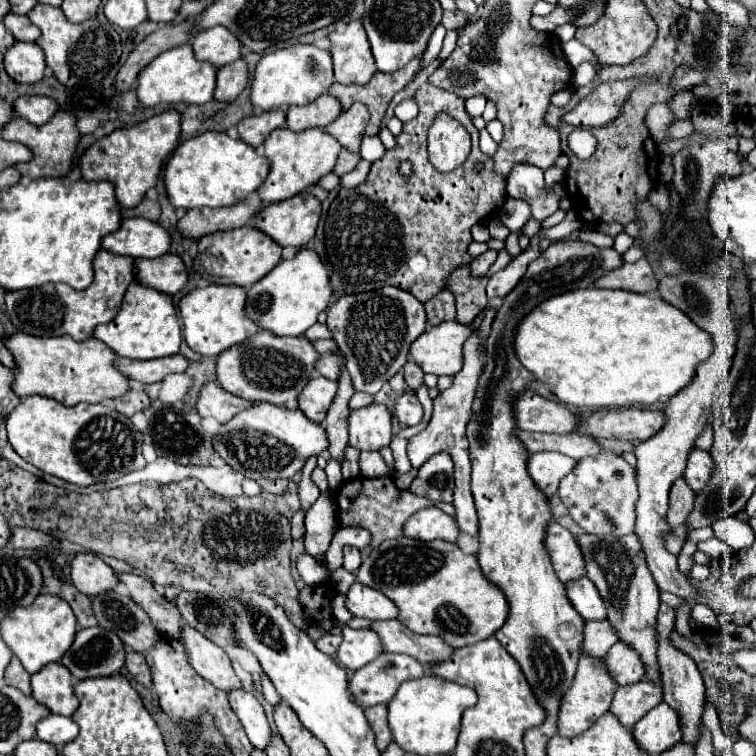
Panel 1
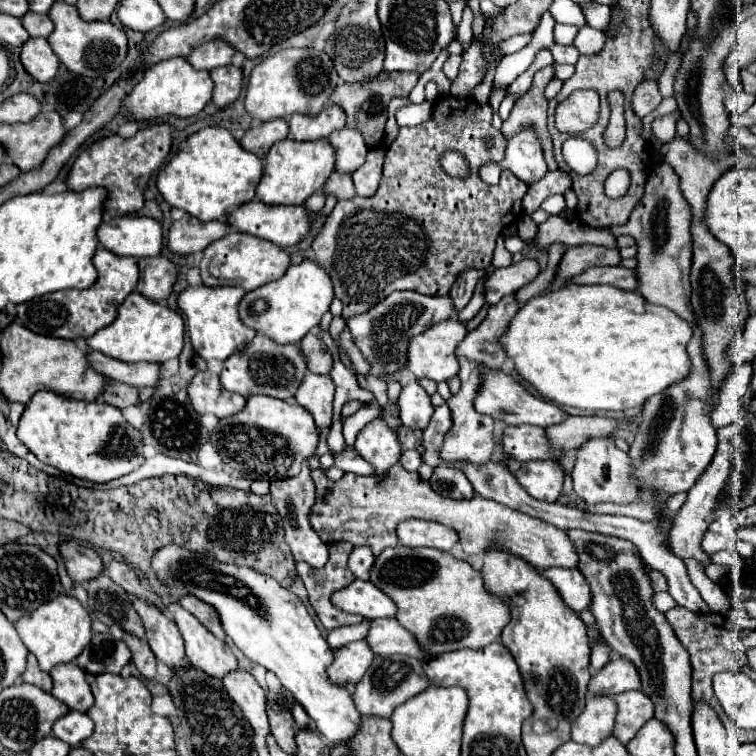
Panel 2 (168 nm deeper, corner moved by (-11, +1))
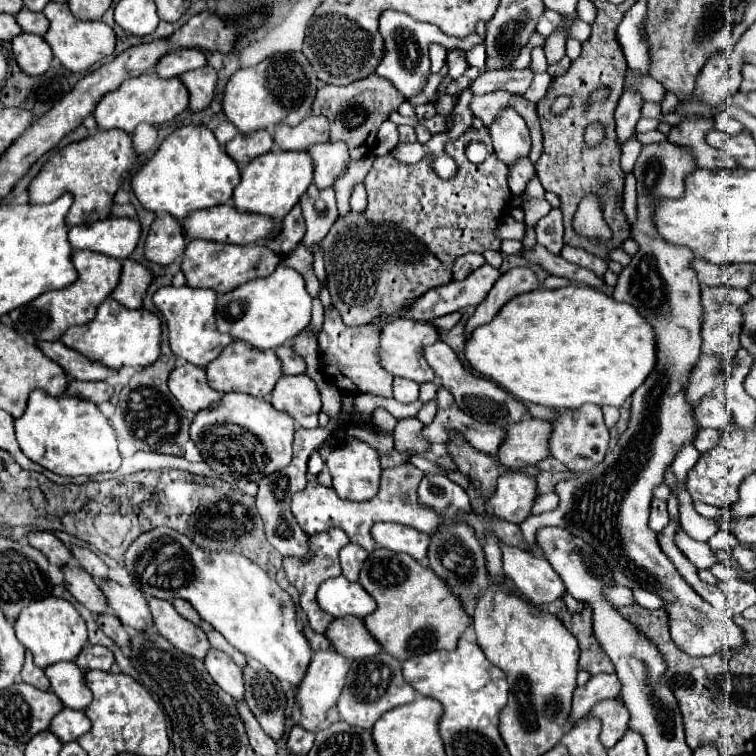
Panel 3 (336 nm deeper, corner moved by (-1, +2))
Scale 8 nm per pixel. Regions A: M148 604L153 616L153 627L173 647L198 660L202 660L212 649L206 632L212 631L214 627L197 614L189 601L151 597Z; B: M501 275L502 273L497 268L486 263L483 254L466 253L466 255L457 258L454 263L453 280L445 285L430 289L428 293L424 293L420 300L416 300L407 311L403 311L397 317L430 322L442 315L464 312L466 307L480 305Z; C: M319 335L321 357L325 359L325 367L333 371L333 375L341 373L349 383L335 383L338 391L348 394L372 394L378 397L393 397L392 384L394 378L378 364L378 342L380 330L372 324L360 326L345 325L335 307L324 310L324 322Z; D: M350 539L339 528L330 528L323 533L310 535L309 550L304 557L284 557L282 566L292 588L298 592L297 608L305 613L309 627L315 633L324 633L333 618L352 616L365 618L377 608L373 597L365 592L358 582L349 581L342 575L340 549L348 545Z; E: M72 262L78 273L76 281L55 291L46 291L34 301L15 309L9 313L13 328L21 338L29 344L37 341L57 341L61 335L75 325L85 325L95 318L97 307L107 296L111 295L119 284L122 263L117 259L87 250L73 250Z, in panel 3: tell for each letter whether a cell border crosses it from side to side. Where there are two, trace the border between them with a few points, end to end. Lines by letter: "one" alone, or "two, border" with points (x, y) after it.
A: two, border (172, 601), (172, 606), (183, 617), (196, 624), (205, 632)
B: two, border (485, 263), (481, 263), (463, 278), (453, 280)
C: one
D: two, border (341, 575), (327, 578), (317, 588), (315, 593), (318, 605), (333, 617)
E: one

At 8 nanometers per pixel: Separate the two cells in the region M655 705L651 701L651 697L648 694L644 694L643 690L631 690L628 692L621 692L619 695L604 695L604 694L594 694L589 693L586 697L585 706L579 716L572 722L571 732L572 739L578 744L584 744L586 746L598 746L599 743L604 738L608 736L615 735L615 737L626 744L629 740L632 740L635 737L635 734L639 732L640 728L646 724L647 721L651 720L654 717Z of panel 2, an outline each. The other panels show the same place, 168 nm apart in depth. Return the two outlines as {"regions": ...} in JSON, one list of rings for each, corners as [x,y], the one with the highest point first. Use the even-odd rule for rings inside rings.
{"regions":[[[[631,690],[614,695],[618,710],[613,735],[626,744],[635,737],[640,728],[654,717],[655,705],[643,690]]],[[[589,693],[583,710],[572,722],[573,741],[586,746],[598,746],[613,733],[617,710],[614,695]]]]}

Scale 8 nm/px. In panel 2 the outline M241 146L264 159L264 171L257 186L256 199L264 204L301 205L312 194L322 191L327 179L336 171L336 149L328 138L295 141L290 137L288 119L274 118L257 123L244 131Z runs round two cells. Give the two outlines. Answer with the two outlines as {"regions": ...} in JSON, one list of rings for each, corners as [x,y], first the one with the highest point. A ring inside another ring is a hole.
{"regions":[[[[274,118],[257,123],[256,127],[250,127],[244,131],[241,138],[241,146],[249,152],[253,152],[259,158],[266,158],[271,146],[279,140],[290,137],[288,119]]],[[[291,137],[275,142],[264,158],[264,171],[257,186],[256,199],[264,204],[301,205],[312,194],[322,191],[335,169],[336,149],[328,138],[295,141]]]]}

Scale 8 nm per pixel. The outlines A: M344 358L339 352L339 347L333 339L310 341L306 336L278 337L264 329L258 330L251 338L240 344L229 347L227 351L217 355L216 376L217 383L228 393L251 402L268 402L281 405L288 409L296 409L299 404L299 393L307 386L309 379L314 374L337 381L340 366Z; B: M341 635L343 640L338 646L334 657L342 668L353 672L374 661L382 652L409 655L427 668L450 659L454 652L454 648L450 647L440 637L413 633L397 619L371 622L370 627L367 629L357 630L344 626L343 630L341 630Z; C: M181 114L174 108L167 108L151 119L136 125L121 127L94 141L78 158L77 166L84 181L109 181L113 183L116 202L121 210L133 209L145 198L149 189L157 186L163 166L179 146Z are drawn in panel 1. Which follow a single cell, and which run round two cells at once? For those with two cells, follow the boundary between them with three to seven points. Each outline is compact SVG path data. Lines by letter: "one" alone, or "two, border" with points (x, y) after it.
A: two, border (311, 341), (318, 356), (314, 363), (315, 372)
B: two, border (368, 629), (371, 629), (377, 635), (383, 651)
C: one

